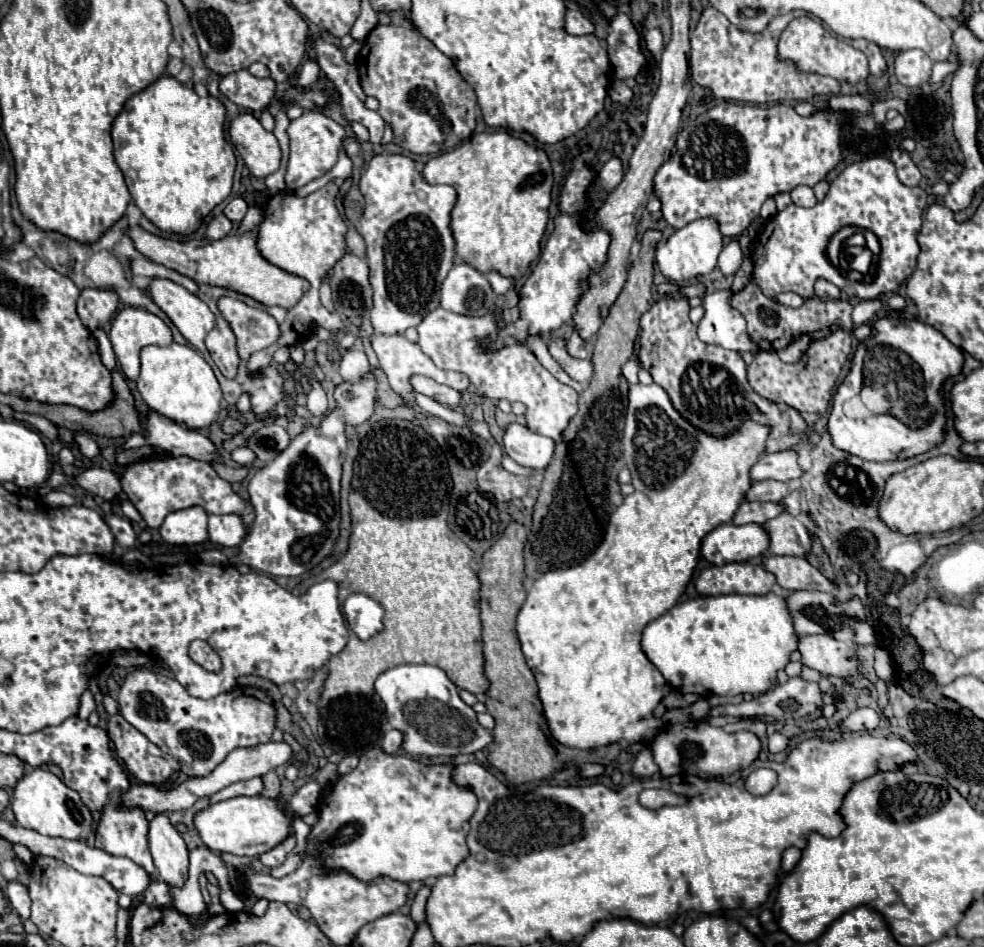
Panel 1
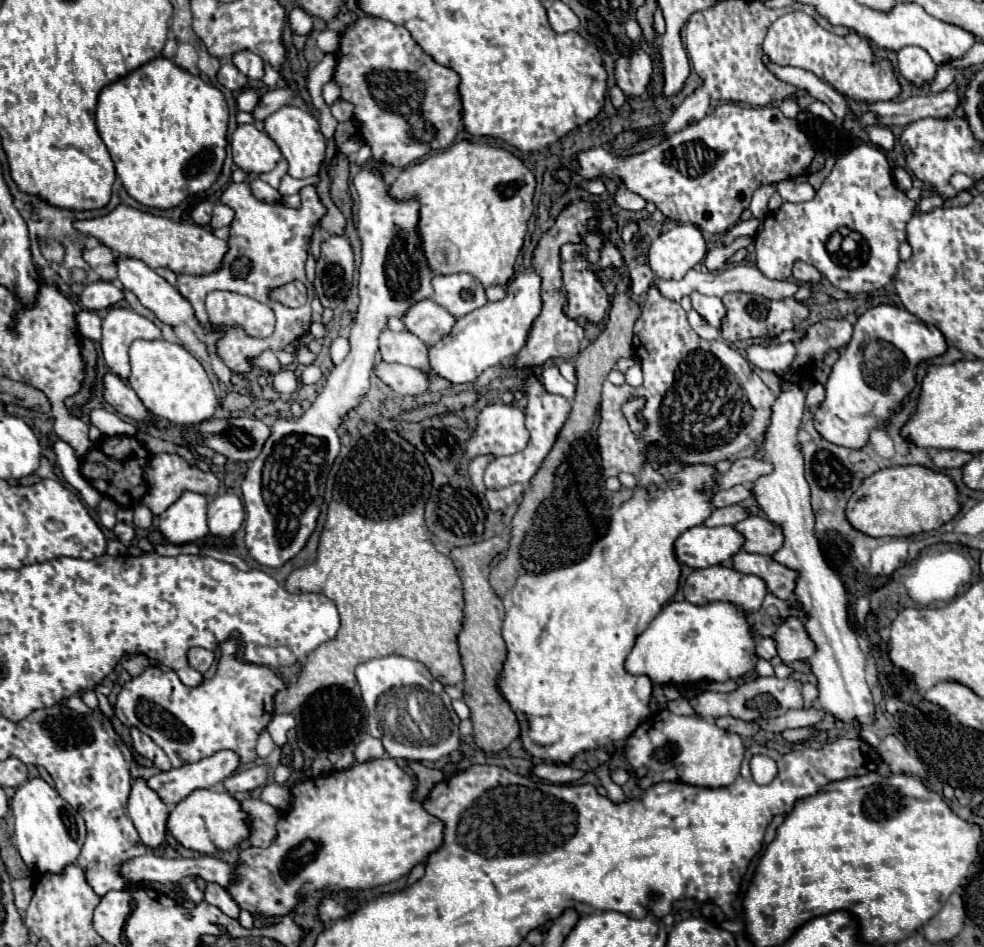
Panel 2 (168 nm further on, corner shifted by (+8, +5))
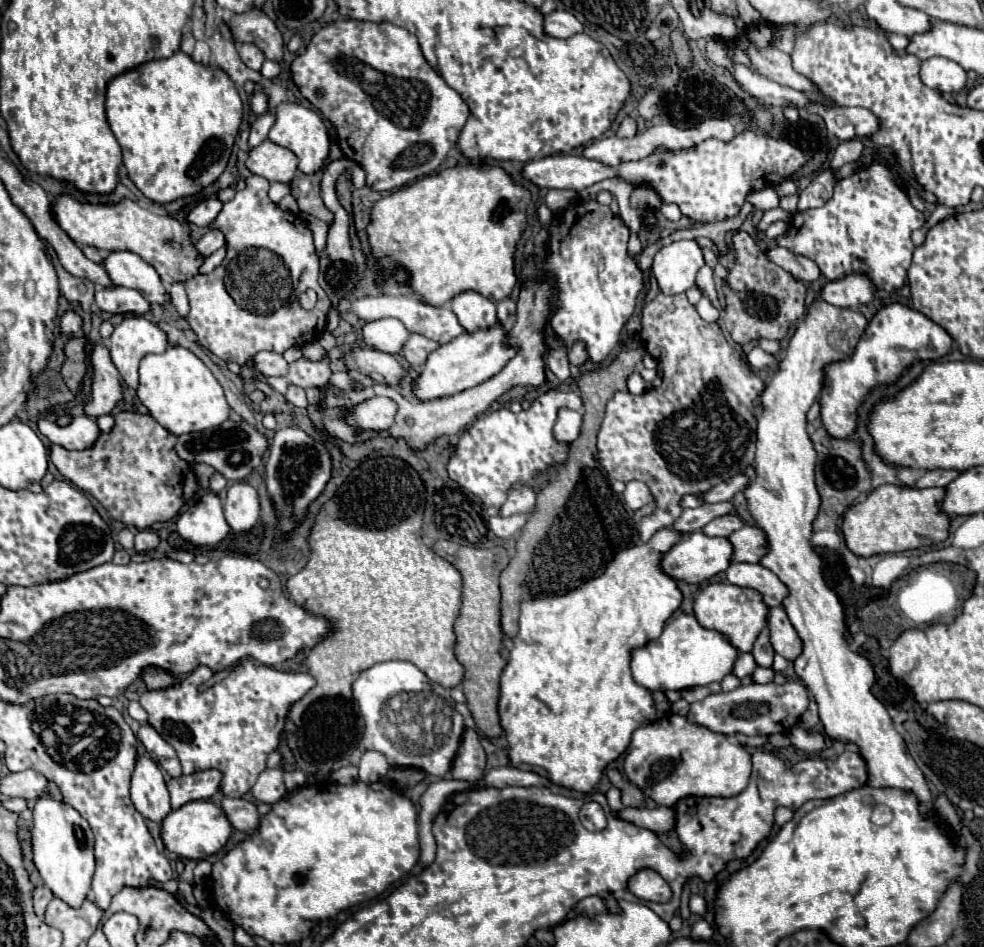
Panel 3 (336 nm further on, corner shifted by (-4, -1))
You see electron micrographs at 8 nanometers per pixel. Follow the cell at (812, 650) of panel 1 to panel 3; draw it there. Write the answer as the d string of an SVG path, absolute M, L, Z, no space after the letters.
M769 608L767 612L767 628L769 628L769 642L773 650L787 660L797 658L801 654L801 638L797 638L797 632L793 626L789 626L789 620L785 618L785 610Z

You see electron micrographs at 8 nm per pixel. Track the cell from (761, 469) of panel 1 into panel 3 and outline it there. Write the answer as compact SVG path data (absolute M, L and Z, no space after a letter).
M737 474L737 476L733 476L733 478L725 480L725 482L709 488L707 492L695 494L695 496L697 496L699 500L711 502L711 504L713 504L713 502L727 502L727 500L731 500L737 492L741 492L747 484L749 484L749 478L747 478L745 474Z

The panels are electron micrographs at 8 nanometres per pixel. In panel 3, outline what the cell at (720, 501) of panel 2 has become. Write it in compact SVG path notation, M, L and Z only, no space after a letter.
M721 502L721 504L703 504L699 508L693 510L683 510L683 514L673 522L673 530L681 532L681 536L689 536L697 530L701 530L707 522L711 522L717 516L729 514L733 510L733 506L729 502Z

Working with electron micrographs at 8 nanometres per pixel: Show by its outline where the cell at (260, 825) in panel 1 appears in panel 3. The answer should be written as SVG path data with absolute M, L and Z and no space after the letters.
M195 800L187 802L185 806L171 810L161 822L161 840L167 852L177 854L179 858L189 860L203 860L209 854L219 852L231 836L231 826L225 822L225 814L221 814L221 806L213 804L211 800Z

